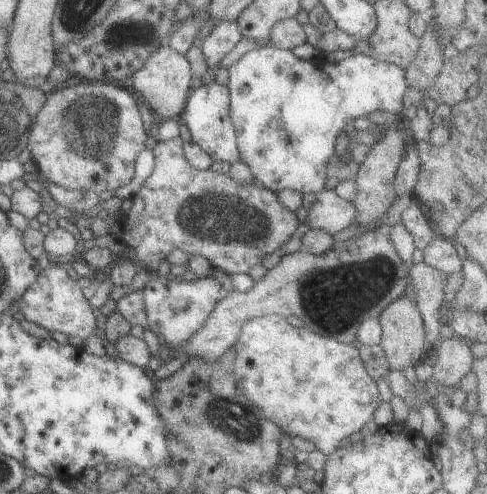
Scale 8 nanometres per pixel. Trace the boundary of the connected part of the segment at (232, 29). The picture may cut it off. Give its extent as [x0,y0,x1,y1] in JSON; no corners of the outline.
[201,21,241,69]

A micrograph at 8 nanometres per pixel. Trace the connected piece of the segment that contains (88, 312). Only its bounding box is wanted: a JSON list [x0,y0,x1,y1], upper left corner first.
[18,263,95,340]

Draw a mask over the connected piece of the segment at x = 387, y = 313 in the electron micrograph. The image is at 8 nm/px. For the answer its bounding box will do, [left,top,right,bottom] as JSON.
[378,296,429,371]

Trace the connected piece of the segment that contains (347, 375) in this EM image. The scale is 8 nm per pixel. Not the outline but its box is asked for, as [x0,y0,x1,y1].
[231,314,379,455]

